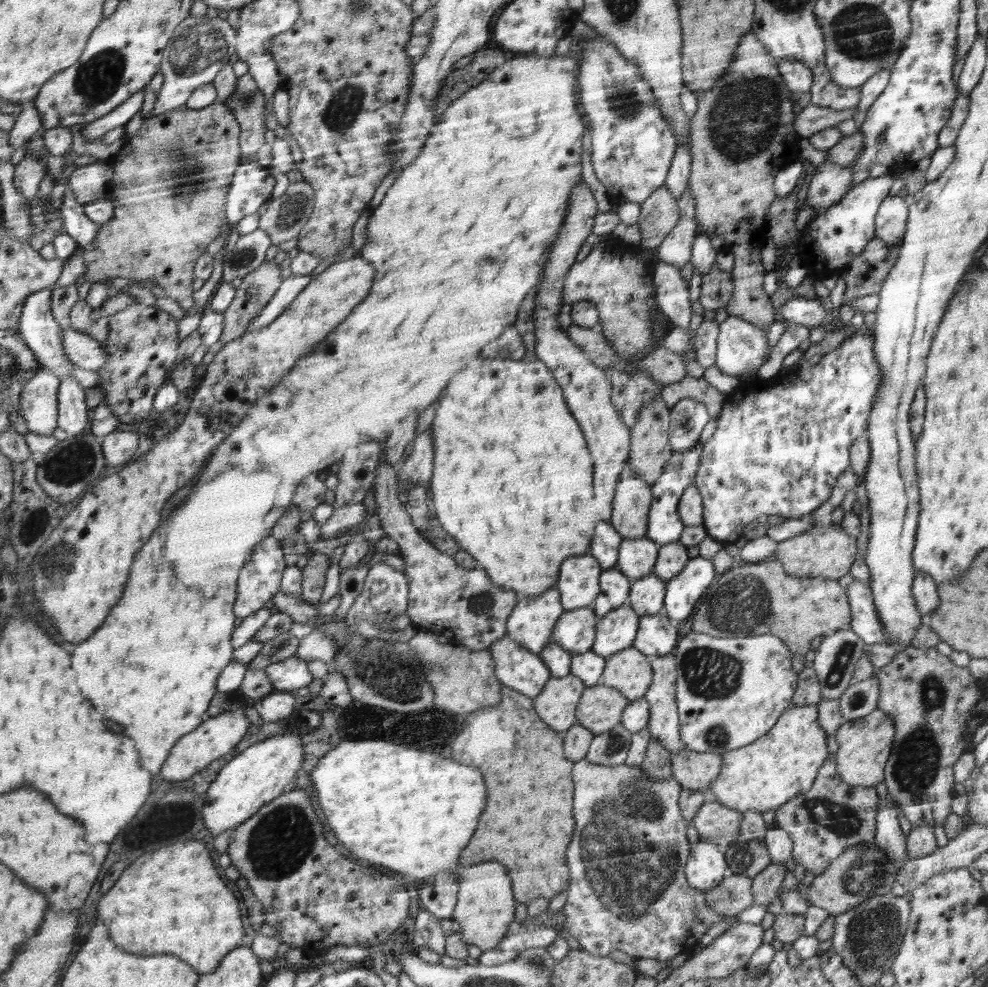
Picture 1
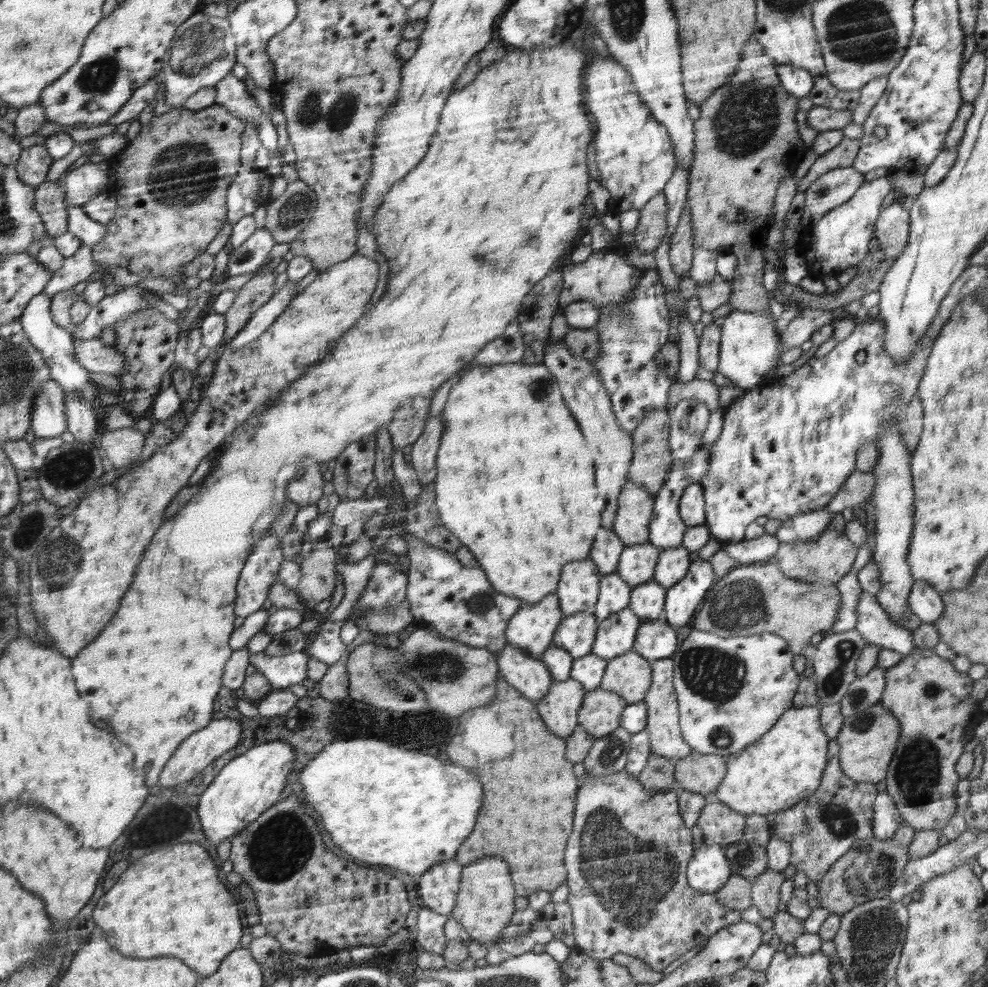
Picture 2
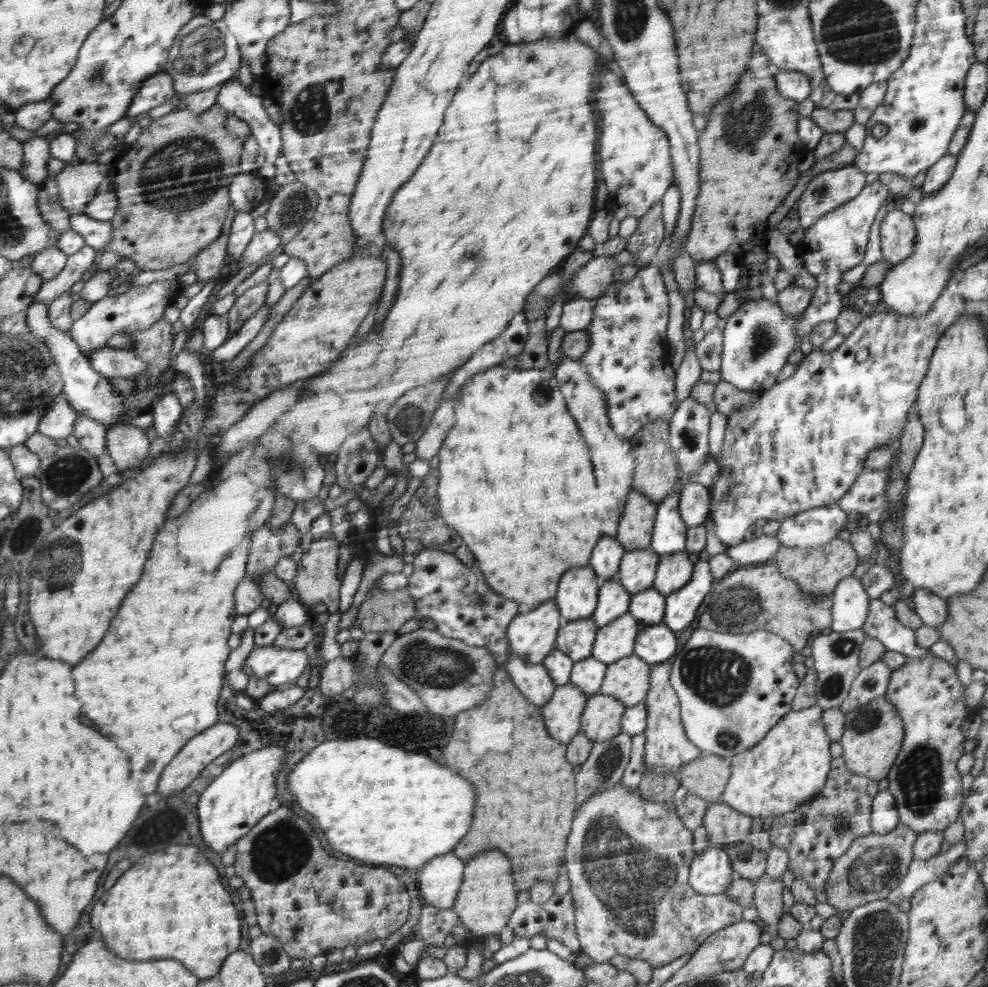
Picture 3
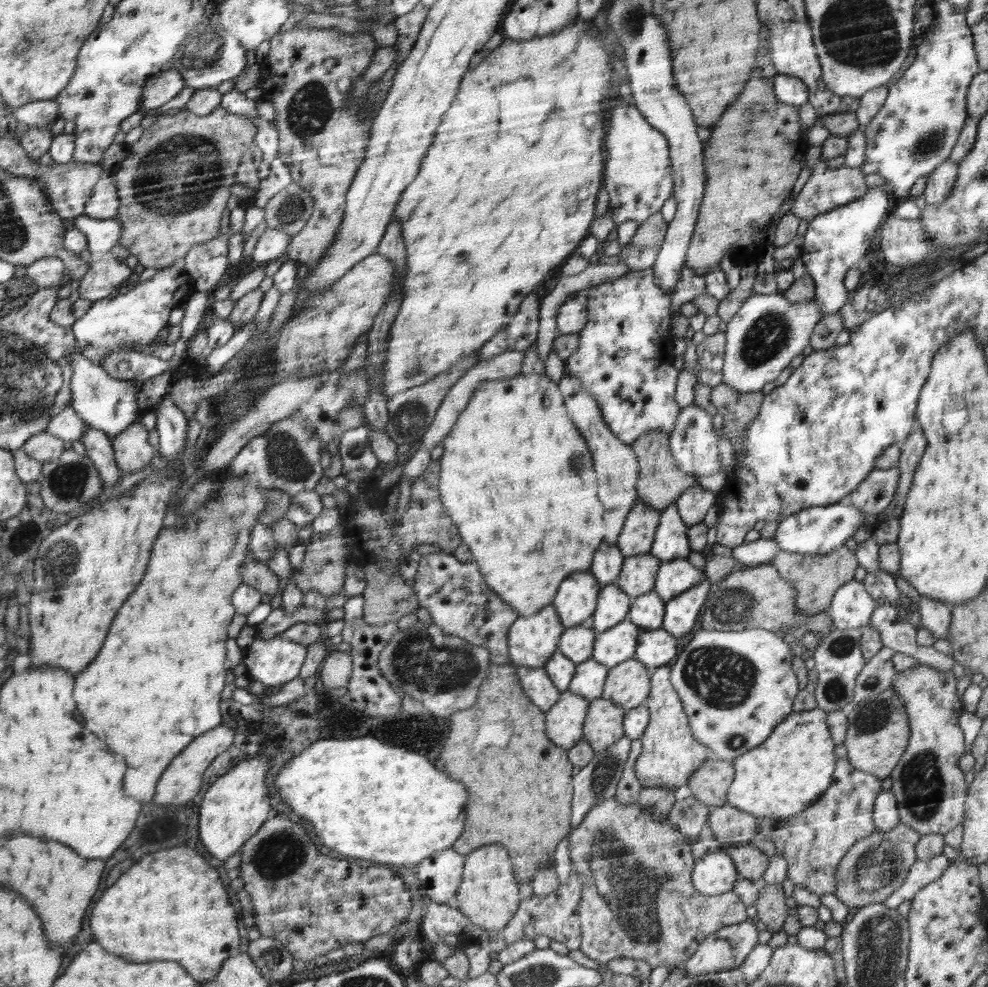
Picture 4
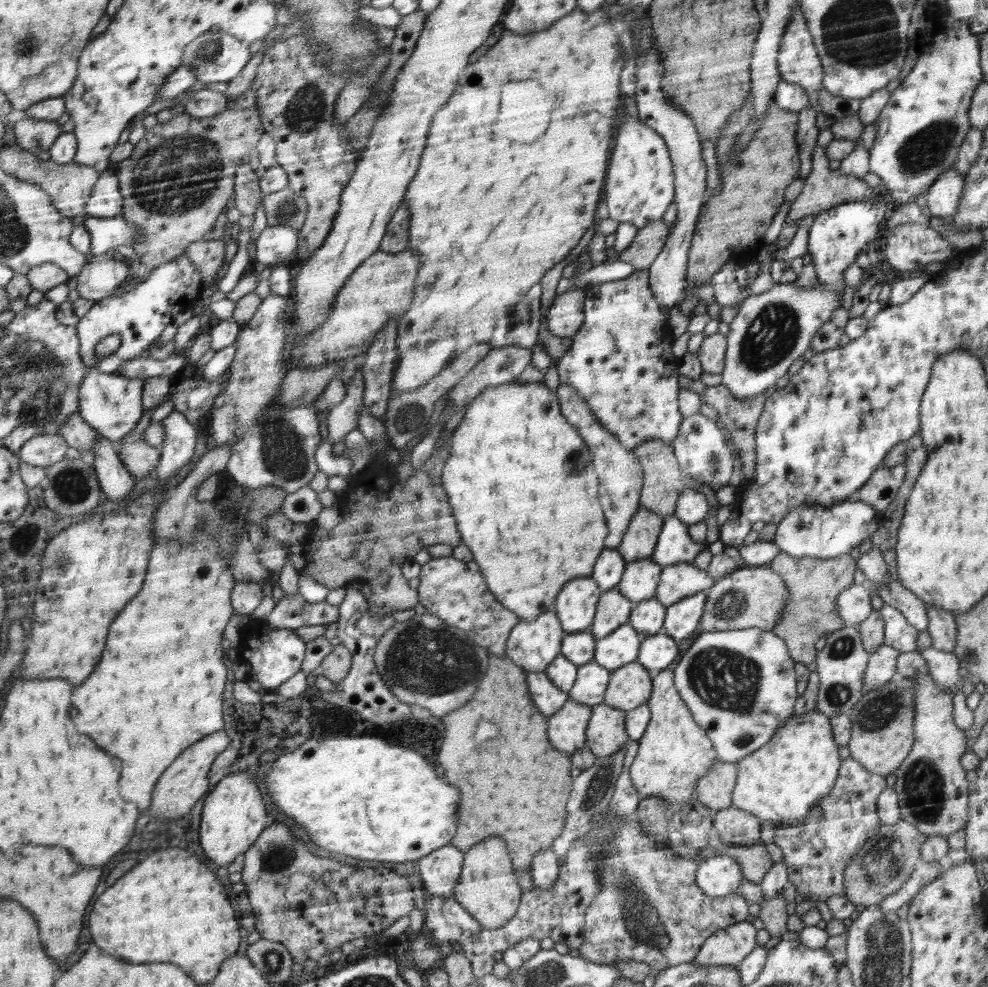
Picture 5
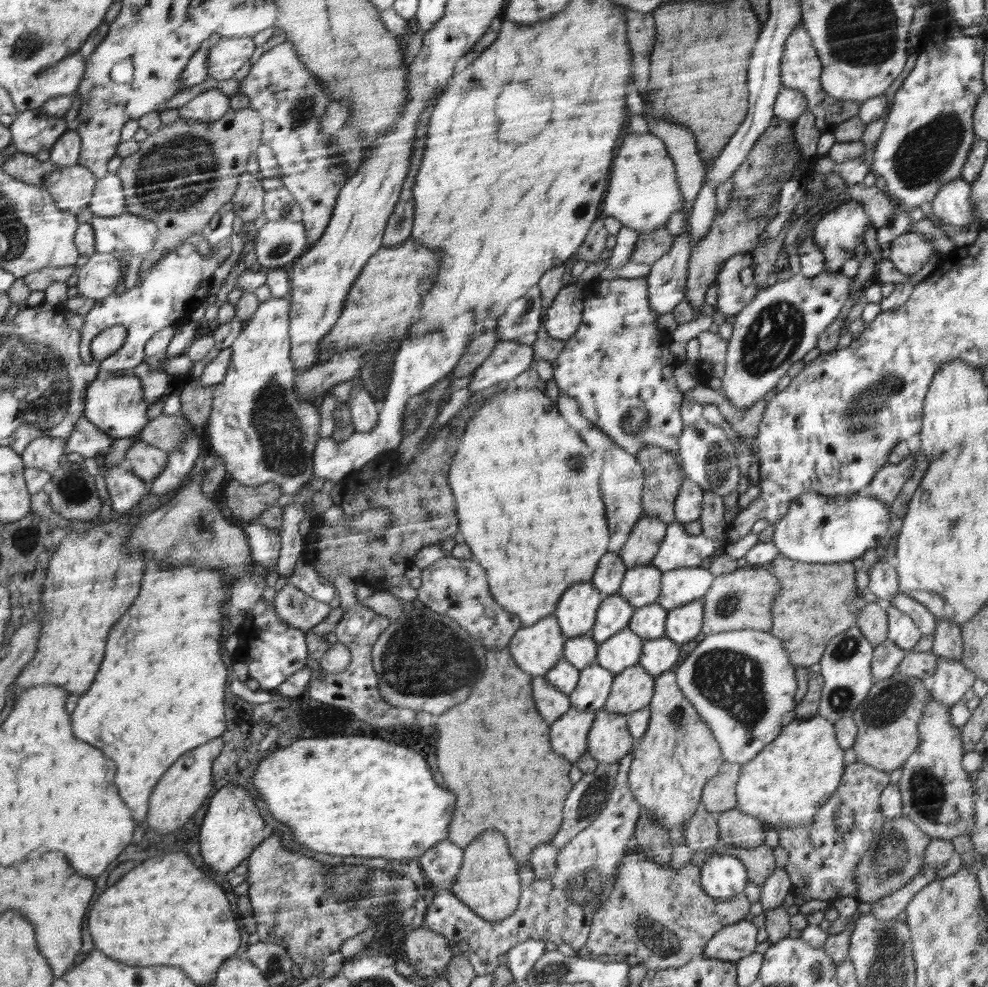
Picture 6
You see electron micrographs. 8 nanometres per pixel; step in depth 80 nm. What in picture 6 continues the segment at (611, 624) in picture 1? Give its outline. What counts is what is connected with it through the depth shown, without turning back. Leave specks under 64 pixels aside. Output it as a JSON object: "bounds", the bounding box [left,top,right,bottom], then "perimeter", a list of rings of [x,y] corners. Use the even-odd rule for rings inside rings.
{"bounds":[596,629,646,674],"perimeter":[[[622,629],[614,637],[600,643],[596,662],[614,674],[622,673],[628,667],[638,665],[642,647],[646,640],[631,629]]]}

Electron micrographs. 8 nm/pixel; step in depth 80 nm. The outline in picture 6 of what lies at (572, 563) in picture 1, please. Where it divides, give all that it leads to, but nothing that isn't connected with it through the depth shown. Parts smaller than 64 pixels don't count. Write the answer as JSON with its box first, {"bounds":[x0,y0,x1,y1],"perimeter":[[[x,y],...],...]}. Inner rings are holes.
{"bounds":[555,582,600,639],"perimeter":[[[592,582],[576,583],[560,598],[560,610],[555,610],[566,639],[590,634],[600,606],[600,590]]]}

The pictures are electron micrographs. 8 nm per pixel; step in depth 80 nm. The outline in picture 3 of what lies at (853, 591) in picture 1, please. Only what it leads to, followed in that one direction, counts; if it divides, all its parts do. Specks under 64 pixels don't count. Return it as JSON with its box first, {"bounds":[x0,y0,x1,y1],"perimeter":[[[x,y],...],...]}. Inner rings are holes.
{"bounds":[861,598,931,659],"perimeter":[[[879,598],[870,599],[868,616],[861,629],[866,636],[879,640],[888,651],[901,652],[912,659],[931,653],[930,648],[918,646],[914,631],[897,620],[894,607],[886,606]]]}

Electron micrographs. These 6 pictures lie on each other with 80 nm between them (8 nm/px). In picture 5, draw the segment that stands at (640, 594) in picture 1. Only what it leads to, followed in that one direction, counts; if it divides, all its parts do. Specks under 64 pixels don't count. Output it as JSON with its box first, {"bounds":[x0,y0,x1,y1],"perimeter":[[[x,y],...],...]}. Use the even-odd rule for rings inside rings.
{"bounds":[627,596,667,635],"perimeter":[[[655,596],[636,603],[636,608],[627,620],[635,629],[644,635],[653,635],[662,631],[667,607]]]}

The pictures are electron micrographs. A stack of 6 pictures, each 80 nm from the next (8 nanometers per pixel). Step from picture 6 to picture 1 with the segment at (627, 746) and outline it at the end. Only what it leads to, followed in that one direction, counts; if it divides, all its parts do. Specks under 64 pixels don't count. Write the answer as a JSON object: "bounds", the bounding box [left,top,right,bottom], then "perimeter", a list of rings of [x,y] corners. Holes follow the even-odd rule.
{"bounds":[578,683,630,735],"perimeter":[[[602,683],[586,687],[578,706],[578,724],[595,735],[608,733],[621,724],[628,704],[630,701],[627,697],[615,688]]]}

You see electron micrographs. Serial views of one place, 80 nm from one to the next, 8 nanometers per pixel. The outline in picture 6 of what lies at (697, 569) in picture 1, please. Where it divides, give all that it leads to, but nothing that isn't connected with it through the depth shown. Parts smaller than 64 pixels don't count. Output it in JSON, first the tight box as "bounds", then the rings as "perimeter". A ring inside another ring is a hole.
{"bounds":[665,597,703,642],"perimeter":[[[703,597],[667,611],[665,636],[674,642],[690,642],[702,632]]]}

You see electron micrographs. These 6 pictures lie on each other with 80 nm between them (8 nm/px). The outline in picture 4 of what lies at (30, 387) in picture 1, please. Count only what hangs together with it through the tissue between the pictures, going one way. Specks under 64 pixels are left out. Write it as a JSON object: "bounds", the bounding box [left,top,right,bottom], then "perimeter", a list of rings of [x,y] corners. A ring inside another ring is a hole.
{"bounds":[47,406,90,445],"perimeter":[[[73,406],[66,407],[63,411],[57,410],[57,414],[51,420],[47,432],[56,437],[64,439],[70,445],[74,442],[84,442],[87,428],[90,426],[88,422],[80,416]]]}

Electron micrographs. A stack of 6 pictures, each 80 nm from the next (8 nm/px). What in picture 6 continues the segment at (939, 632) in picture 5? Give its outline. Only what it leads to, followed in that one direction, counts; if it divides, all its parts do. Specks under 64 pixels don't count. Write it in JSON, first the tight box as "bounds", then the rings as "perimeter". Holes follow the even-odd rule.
{"bounds":[930,619,965,662],"perimeter":[[[938,619],[930,650],[938,657],[965,662],[963,658],[963,637],[961,628],[952,619]]]}

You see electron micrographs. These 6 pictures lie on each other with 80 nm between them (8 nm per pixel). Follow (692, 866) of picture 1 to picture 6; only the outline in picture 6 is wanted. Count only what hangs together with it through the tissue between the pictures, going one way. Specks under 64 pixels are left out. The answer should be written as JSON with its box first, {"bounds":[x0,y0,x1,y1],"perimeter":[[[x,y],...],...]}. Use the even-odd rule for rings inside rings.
{"bounds":[701,852,750,899],"perimeter":[[[717,852],[701,866],[702,887],[708,895],[729,899],[742,892],[750,880],[742,859]]]}

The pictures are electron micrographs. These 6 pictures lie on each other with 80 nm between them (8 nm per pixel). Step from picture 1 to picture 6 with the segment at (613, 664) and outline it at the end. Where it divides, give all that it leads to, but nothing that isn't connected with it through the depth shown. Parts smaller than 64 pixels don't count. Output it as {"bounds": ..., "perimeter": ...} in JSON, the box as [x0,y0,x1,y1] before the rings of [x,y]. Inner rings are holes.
{"bounds":[603,664,655,715],"perimeter":[[[640,664],[624,669],[614,676],[603,709],[627,715],[648,707],[655,694],[654,683],[654,678]]]}

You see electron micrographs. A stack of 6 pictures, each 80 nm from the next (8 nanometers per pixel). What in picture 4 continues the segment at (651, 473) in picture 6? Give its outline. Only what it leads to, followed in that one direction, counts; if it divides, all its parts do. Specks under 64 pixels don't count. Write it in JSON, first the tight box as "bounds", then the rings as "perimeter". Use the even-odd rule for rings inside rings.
{"bounds":[631,432,694,510],"perimeter":[[[647,432],[634,441],[631,446],[636,446],[636,454],[640,454],[640,500],[656,510],[664,510],[666,506],[676,502],[686,490],[694,484],[692,475],[680,469],[674,452],[670,447],[670,438],[666,432]]]}

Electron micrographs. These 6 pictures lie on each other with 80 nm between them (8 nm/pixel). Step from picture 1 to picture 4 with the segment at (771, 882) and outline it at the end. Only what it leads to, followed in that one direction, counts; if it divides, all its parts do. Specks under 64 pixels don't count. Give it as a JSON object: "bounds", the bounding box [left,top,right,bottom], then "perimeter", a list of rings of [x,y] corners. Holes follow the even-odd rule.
{"bounds":[755,884,789,933],"perimeter":[[[781,884],[769,887],[762,885],[755,907],[758,909],[758,918],[768,931],[774,933],[782,930],[789,908],[786,906]]]}

